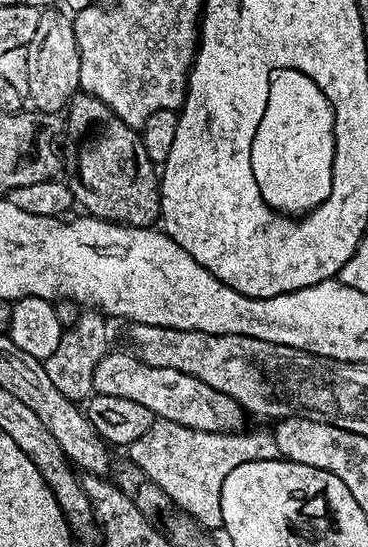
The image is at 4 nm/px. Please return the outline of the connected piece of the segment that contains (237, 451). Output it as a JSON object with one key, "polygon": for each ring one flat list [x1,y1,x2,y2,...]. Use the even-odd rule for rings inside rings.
{"polygon":[[159,418,153,419,150,430,138,438,138,442,127,445,127,459,137,464,151,483,157,484,168,495,177,509,183,510,205,530,223,529,222,482,226,474,242,462,274,460,280,456,275,435,268,432,207,432,182,426]]}

